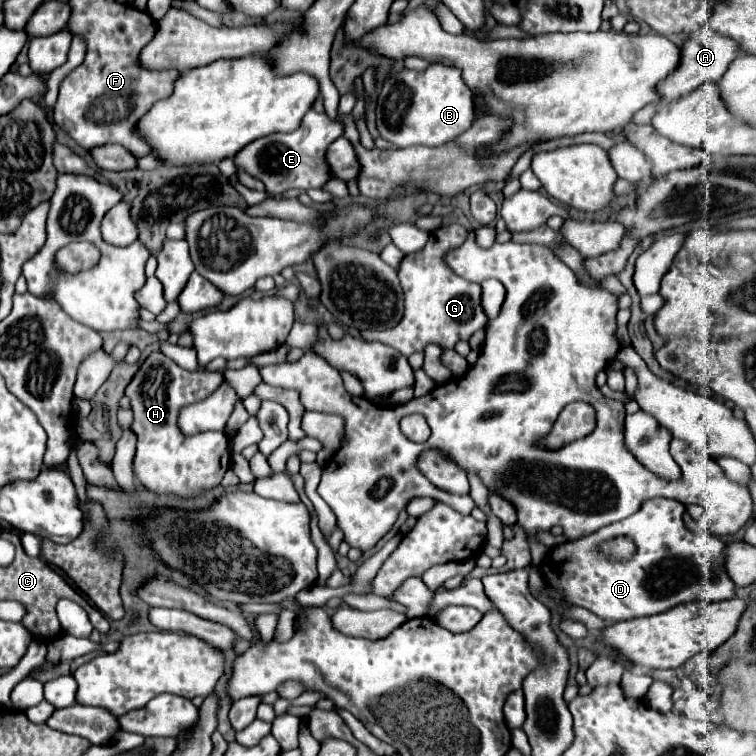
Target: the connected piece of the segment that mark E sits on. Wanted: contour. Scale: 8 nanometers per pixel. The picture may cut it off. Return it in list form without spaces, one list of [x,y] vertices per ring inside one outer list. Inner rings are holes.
[[[307,112],[297,130],[287,134],[271,134],[251,142],[237,154],[235,164],[237,168],[263,180],[267,192],[273,192],[273,194],[281,194],[285,190],[323,188],[331,180],[329,166],[325,166],[325,150],[341,134],[343,134],[341,122],[331,122],[327,114]]]

